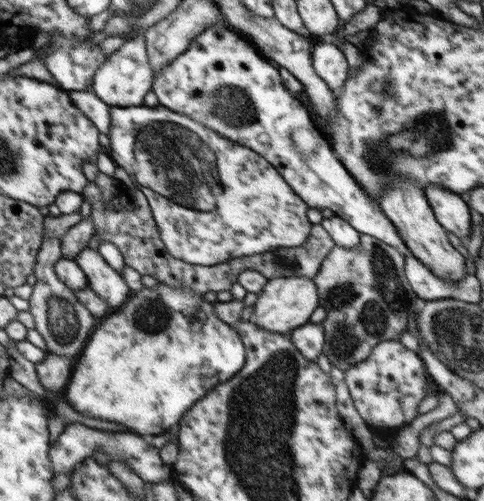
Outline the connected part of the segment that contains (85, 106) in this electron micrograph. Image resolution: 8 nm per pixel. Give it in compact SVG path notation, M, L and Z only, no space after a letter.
M92 90L68 91L74 105L98 128L108 134L111 124L110 106L105 104Z

